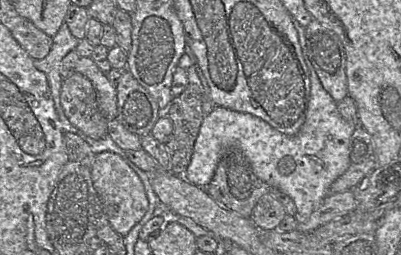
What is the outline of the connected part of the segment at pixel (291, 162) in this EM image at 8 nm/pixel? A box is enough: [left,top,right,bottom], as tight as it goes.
[183,57,356,221]

